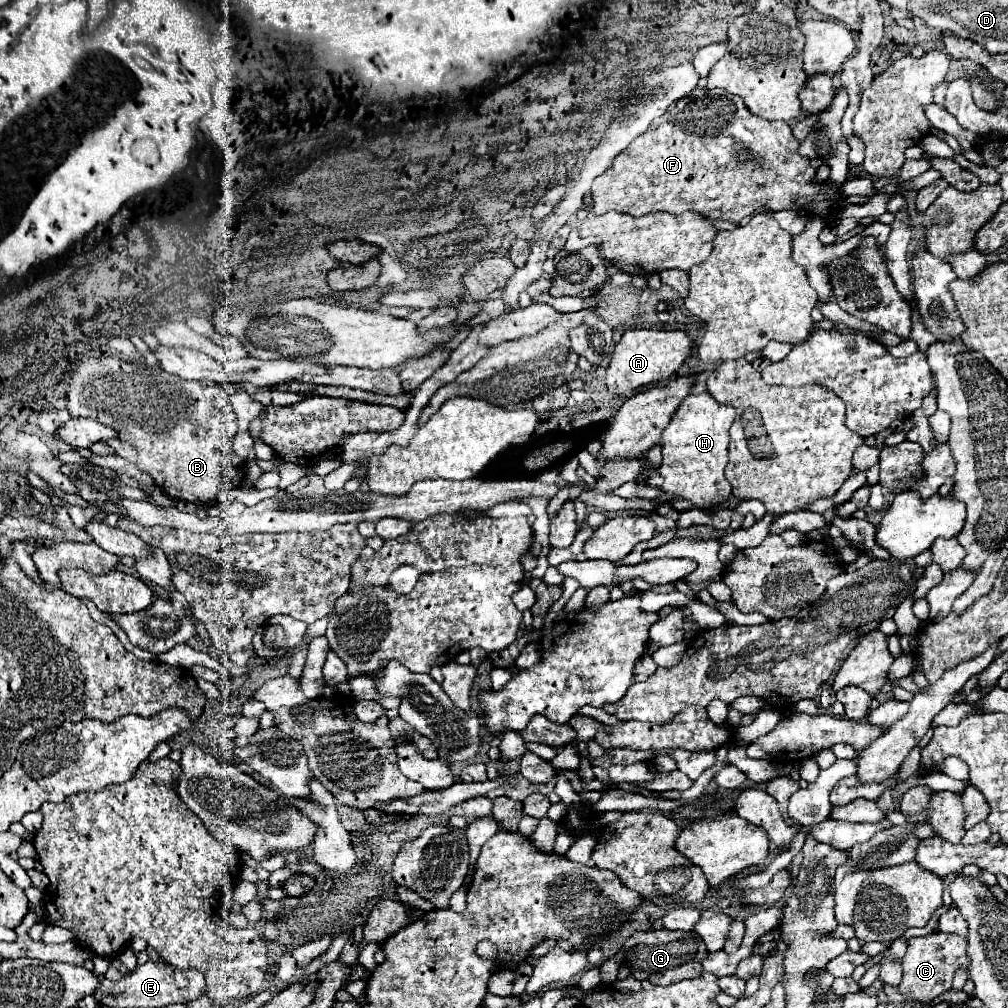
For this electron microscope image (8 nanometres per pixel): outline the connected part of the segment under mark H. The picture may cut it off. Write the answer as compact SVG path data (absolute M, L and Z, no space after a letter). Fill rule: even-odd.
M709 391L687 395L673 413L667 429L661 435L663 487L667 499L683 497L693 503L693 509L715 509L731 495L731 485L725 479L725 465L729 461L729 427L735 419L731 405L717 403Z

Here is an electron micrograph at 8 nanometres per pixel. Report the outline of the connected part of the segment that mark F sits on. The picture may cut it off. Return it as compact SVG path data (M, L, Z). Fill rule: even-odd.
M695 89L689 97L681 101L673 103L659 119L655 119L649 125L649 129L641 137L637 137L629 145L629 149L625 149L625 153L621 153L615 159L613 167L593 181L591 197L593 197L593 211L597 215L607 211L619 211L629 213L633 217L641 217L653 211L669 211L675 215L685 211L697 211L707 219L723 219L739 223L741 219L751 215L757 207L769 207L773 211L797 209L819 217L833 217L839 213L839 203L843 199L841 189L831 189L825 183L823 185L811 183L811 179L815 177L815 169L809 165L807 157L801 157L797 153L799 141L793 137L791 127L787 123L765 121L763 117L757 117L749 113L741 97L729 95L719 89Z

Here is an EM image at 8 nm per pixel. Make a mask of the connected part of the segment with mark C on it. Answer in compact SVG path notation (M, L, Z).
M935 931L923 937L911 937L907 943L907 953L903 957L903 981L899 985L901 993L923 1003L937 999L943 991L951 989L955 971L959 967L969 967L965 951L967 951L967 939L951 933Z

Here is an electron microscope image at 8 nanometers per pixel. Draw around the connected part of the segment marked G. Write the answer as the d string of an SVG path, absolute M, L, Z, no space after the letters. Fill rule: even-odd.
M667 929L639 931L639 933L631 935L625 941L625 945L621 947L621 951L601 967L601 977L603 977L605 985L613 983L617 977L617 969L621 965L625 965L631 969L633 977L639 981L653 981L653 985L671 985L671 983L677 983L681 979L697 977L703 971L701 961L705 959L705 955L707 955L705 943L701 941L701 937L697 937L695 931L687 931L687 933L667 931ZM685 939L689 939L689 941L685 941Z

